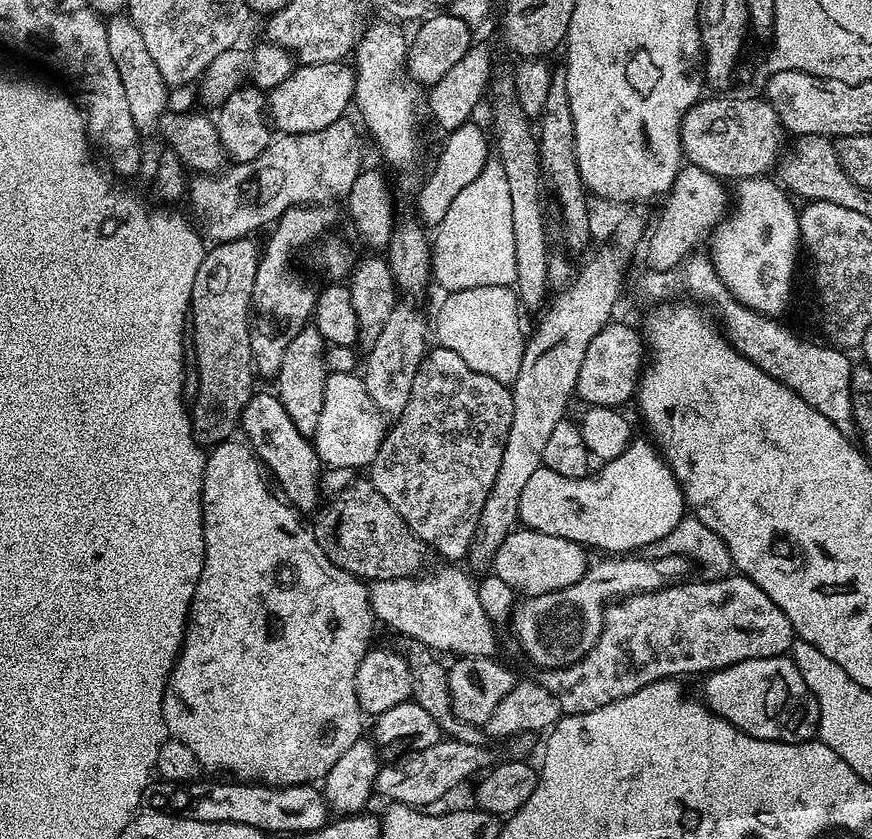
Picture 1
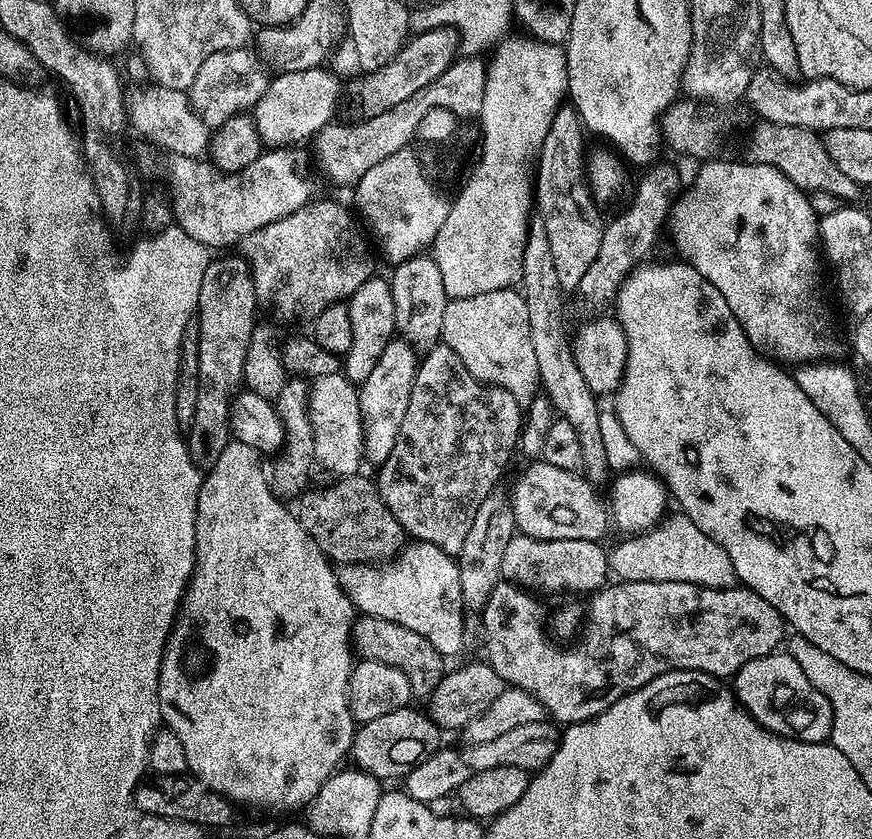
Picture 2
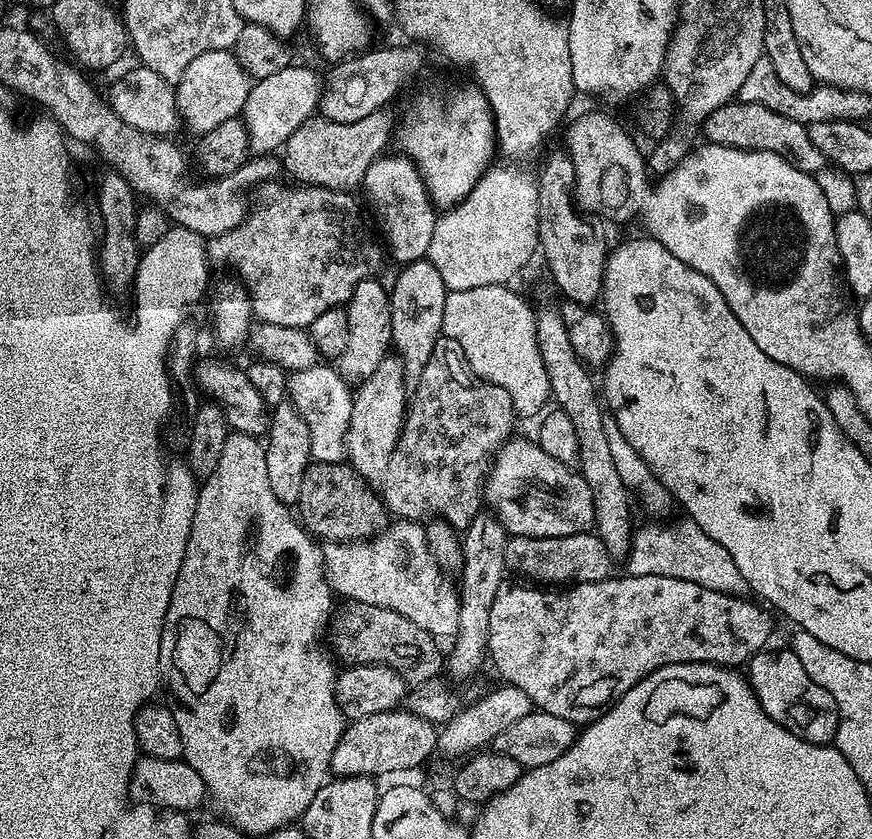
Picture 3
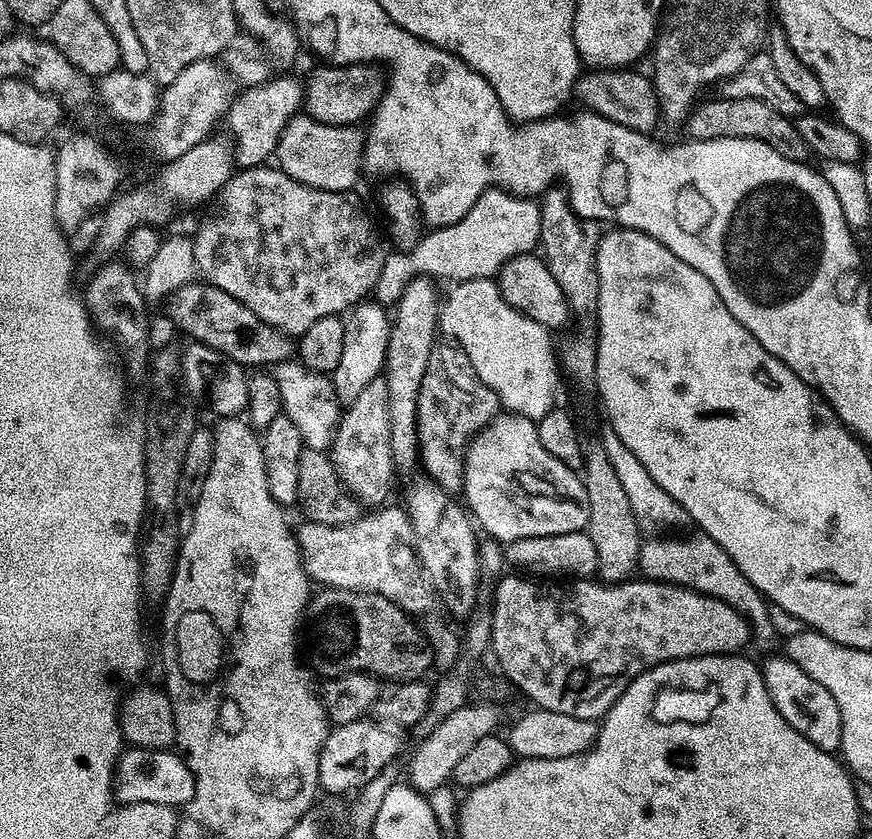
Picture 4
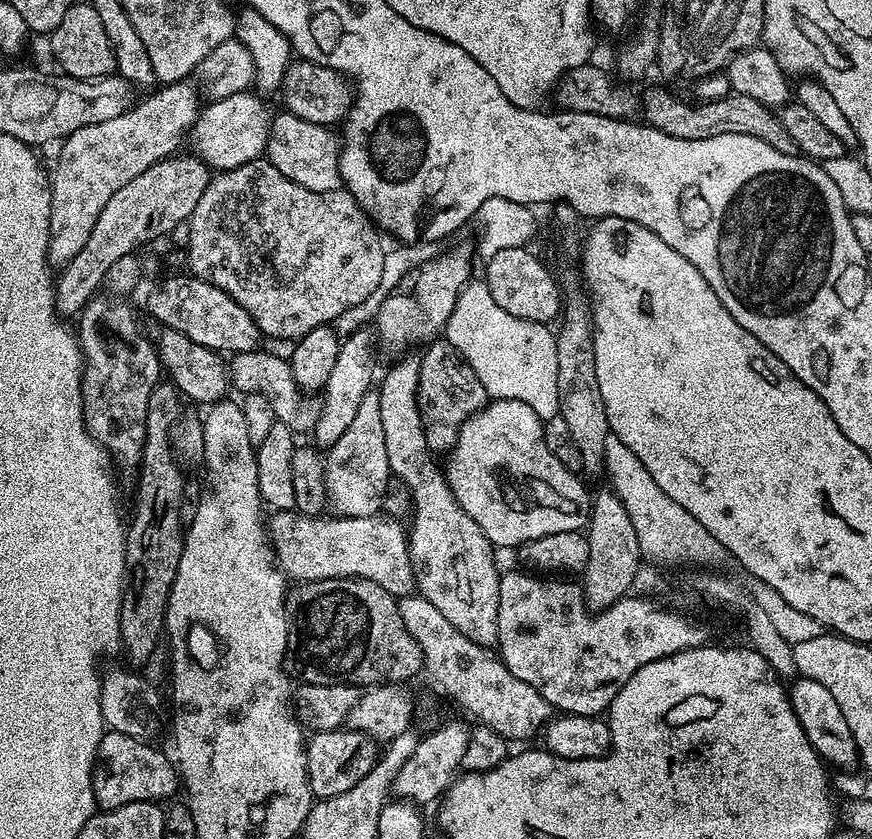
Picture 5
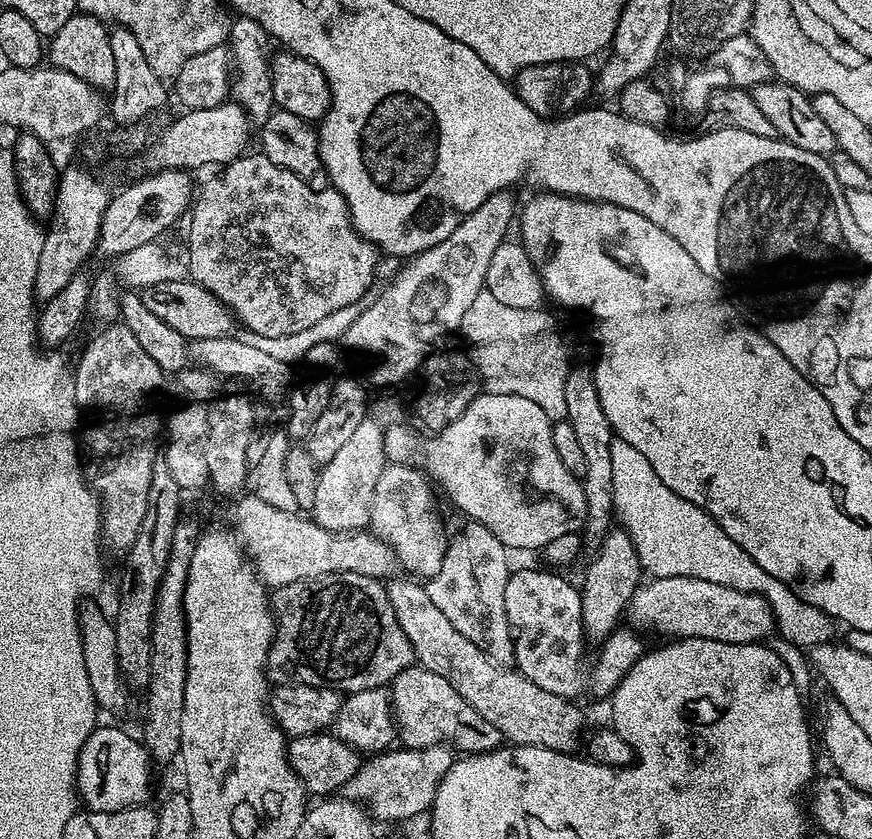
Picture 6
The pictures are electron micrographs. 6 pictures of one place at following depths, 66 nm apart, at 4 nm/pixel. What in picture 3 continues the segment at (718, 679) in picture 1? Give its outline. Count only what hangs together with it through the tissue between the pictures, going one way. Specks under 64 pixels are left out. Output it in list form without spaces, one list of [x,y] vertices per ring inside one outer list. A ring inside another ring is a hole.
[[[784,646],[777,652],[761,650],[748,661],[746,665],[746,679],[756,692],[762,710],[774,722],[778,722],[786,730],[790,730],[798,738],[811,744],[831,745],[840,728],[840,711],[822,686],[806,674],[802,662],[798,662],[798,654],[794,654],[791,647]]]

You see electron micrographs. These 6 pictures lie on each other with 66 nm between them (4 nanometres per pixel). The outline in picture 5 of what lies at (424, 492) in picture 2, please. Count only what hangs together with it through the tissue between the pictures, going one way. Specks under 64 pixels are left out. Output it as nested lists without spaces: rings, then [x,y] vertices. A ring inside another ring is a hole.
[[[433,339],[424,350],[420,356],[416,395],[422,414],[422,426],[428,449],[433,454],[447,453],[454,446],[460,427],[489,403],[490,397],[482,382],[478,382],[478,374],[474,374],[471,366],[461,358],[460,352],[454,345],[448,343],[447,339]]]

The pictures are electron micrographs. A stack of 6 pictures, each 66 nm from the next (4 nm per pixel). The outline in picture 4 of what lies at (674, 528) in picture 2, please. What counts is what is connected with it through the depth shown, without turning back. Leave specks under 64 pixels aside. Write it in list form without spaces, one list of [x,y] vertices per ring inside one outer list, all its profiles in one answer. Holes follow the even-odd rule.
[[[695,535],[684,538],[658,536],[643,541],[638,562],[641,575],[649,580],[682,585],[684,588],[694,589],[696,592],[726,602],[732,609],[743,614],[748,621],[753,643],[757,643],[762,648],[770,647],[778,637],[773,628],[771,609],[767,600],[716,542],[709,536]]]

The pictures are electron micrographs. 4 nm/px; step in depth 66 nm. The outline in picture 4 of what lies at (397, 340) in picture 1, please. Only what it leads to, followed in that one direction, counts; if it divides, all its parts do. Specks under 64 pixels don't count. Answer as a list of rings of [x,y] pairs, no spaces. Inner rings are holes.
[[[383,375],[374,378],[374,382],[365,386],[362,394],[343,409],[330,455],[340,481],[361,505],[380,506],[387,501],[384,499],[392,488],[394,465],[390,454],[390,390]]]

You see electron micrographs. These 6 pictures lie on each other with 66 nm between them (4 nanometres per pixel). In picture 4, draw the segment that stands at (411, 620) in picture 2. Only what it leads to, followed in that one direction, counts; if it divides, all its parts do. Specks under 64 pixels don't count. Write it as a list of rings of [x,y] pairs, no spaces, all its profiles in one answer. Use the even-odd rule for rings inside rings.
[[[377,507],[375,510],[369,511],[372,512],[369,516],[368,513],[361,515],[359,520],[342,526],[304,522],[300,532],[298,528],[300,554],[304,557],[304,569],[317,585],[326,588],[345,588],[355,592],[376,592],[382,598],[394,602],[406,614],[428,612],[432,608],[432,600],[434,604],[434,593],[428,577],[420,567],[420,559],[416,556],[416,534],[412,529],[412,523],[403,507],[388,507]]]

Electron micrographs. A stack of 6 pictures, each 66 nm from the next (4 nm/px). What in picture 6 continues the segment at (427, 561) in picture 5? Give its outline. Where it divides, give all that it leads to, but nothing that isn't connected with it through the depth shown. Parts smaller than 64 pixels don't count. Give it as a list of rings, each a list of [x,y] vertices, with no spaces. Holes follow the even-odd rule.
[[[475,522],[465,523],[465,528],[457,534],[453,540],[447,541],[442,558],[442,566],[438,566],[438,574],[427,577],[426,587],[430,594],[430,602],[442,610],[442,615],[454,625],[454,630],[462,634],[462,638],[470,638],[478,650],[482,650],[494,661],[501,666],[508,666],[512,660],[512,644],[514,648],[514,632],[506,618],[506,582],[510,575],[506,549],[486,526]]]

